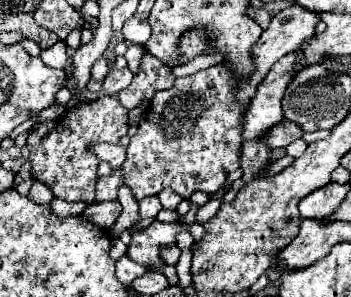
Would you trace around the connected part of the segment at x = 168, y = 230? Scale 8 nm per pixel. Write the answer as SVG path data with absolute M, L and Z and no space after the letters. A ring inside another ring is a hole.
M154 221L150 227L142 231L132 233L132 241L128 245L128 257L142 263L144 267L150 265L164 265L160 259L160 247L164 245L174 245L176 243L176 233L182 227L178 223L160 223Z

